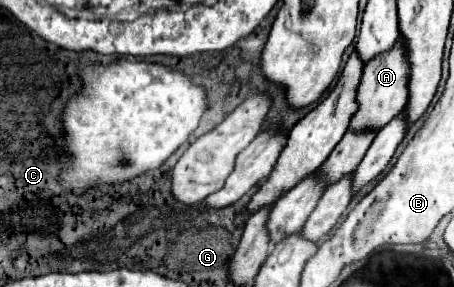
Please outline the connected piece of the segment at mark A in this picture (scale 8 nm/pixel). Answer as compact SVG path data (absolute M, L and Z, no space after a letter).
M398 34L396 44L388 50L372 58L362 74L362 86L358 88L358 112L350 120L350 128L364 130L376 128L380 130L390 122L404 106L408 98L408 84L410 84L410 62L406 58L406 40Z

